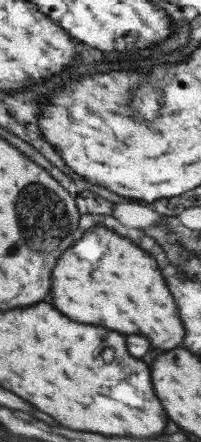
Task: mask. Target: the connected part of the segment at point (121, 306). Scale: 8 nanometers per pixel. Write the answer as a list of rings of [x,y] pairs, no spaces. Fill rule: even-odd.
[[[92,227],[86,231],[82,239],[78,239],[60,255],[60,259],[56,259],[56,275],[52,275],[52,279],[56,279],[56,283],[52,283],[52,305],[72,321],[108,327],[118,333],[142,333],[150,339],[152,347],[166,347],[164,351],[182,341],[184,331],[176,313],[176,305],[164,287],[154,259],[150,259],[128,239],[112,233],[110,228]]]

